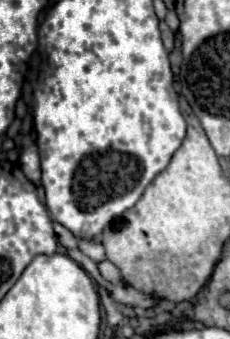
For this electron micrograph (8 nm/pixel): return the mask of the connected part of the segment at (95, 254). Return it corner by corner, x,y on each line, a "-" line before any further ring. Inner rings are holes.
80,240
80,242
78,242
78,250
80,250
82,254
86,254
88,258
92,258
96,264
102,262
102,260
106,260
106,256
104,256
104,246
102,246
102,242
98,242
98,240
92,240
92,242

